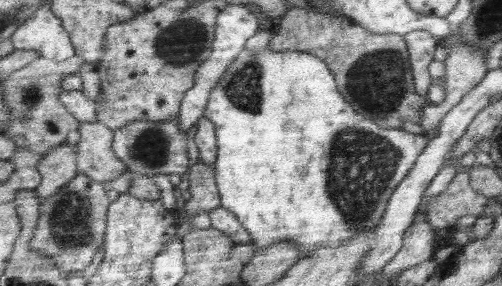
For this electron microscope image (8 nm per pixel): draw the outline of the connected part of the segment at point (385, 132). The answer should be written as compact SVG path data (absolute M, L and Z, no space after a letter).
M262 50L242 51L238 59L230 65L229 71L222 76L222 80L214 87L209 97L207 109L204 114L217 127L217 159L215 160L216 185L220 195L220 205L230 210L242 227L250 232L254 249L264 248L278 242L290 242L298 244L300 256L310 255L310 252L318 251L322 246L336 247L352 240L358 232L366 232L377 227L384 219L389 200L392 199L397 185L409 175L418 156L428 147L432 137L424 134L413 134L404 129L384 129L369 118L362 117L345 100L344 95L337 89L336 75L329 68L327 62L323 62L315 54L301 50Z

